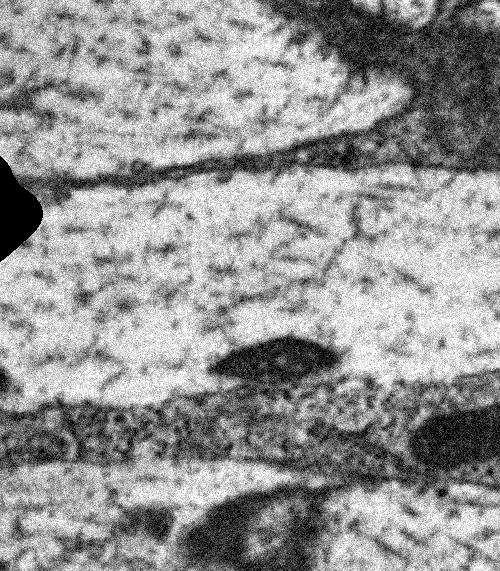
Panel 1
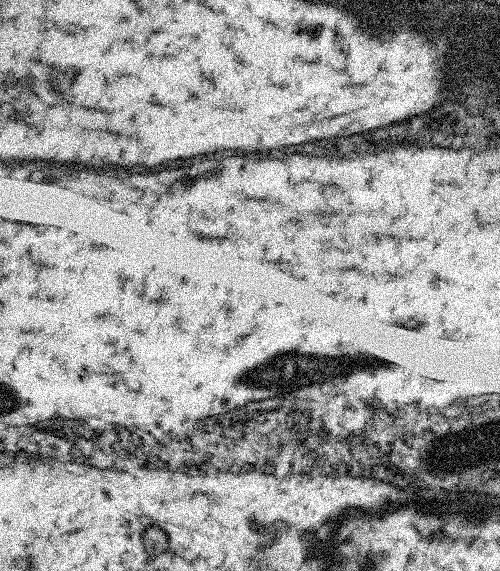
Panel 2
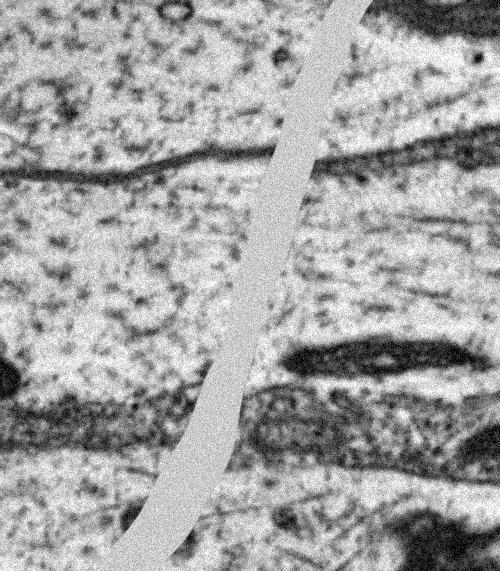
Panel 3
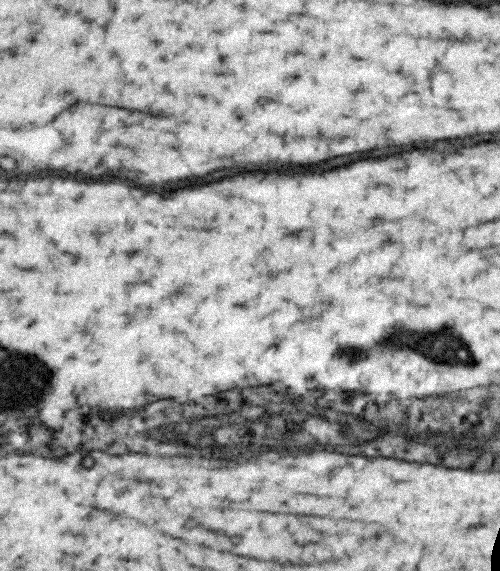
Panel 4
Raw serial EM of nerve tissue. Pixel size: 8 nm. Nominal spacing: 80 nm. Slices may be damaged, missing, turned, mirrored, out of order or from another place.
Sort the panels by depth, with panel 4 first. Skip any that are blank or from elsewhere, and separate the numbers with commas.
4, 3, 2, 1

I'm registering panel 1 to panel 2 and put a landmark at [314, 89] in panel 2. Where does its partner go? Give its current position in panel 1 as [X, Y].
[312, 95]

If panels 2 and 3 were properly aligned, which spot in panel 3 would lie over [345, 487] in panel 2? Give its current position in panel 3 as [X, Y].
[366, 480]

